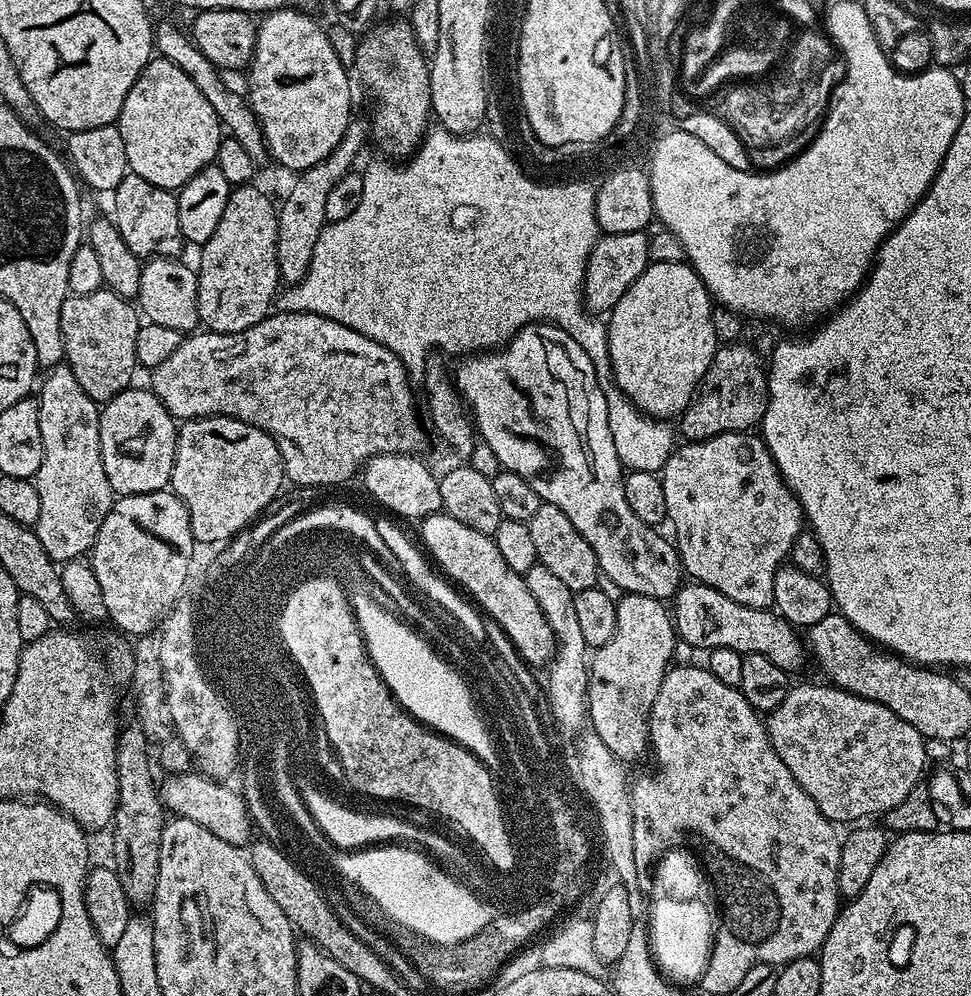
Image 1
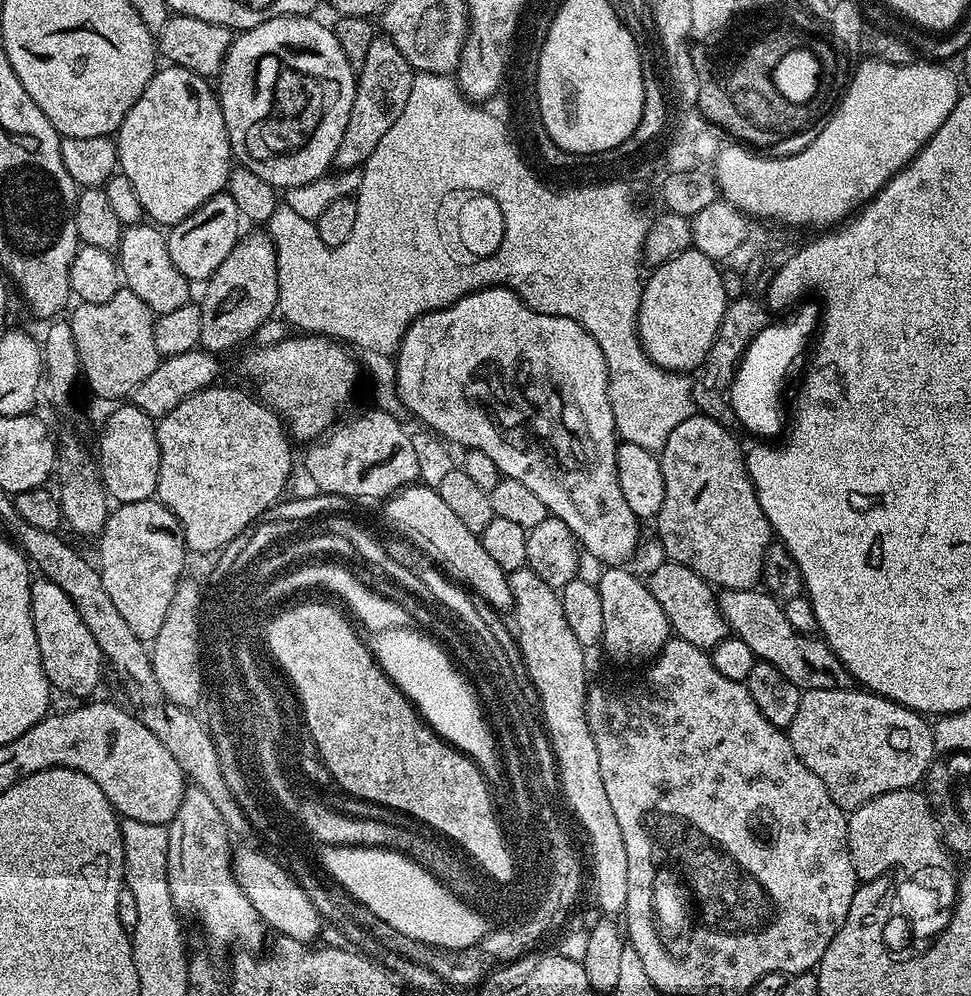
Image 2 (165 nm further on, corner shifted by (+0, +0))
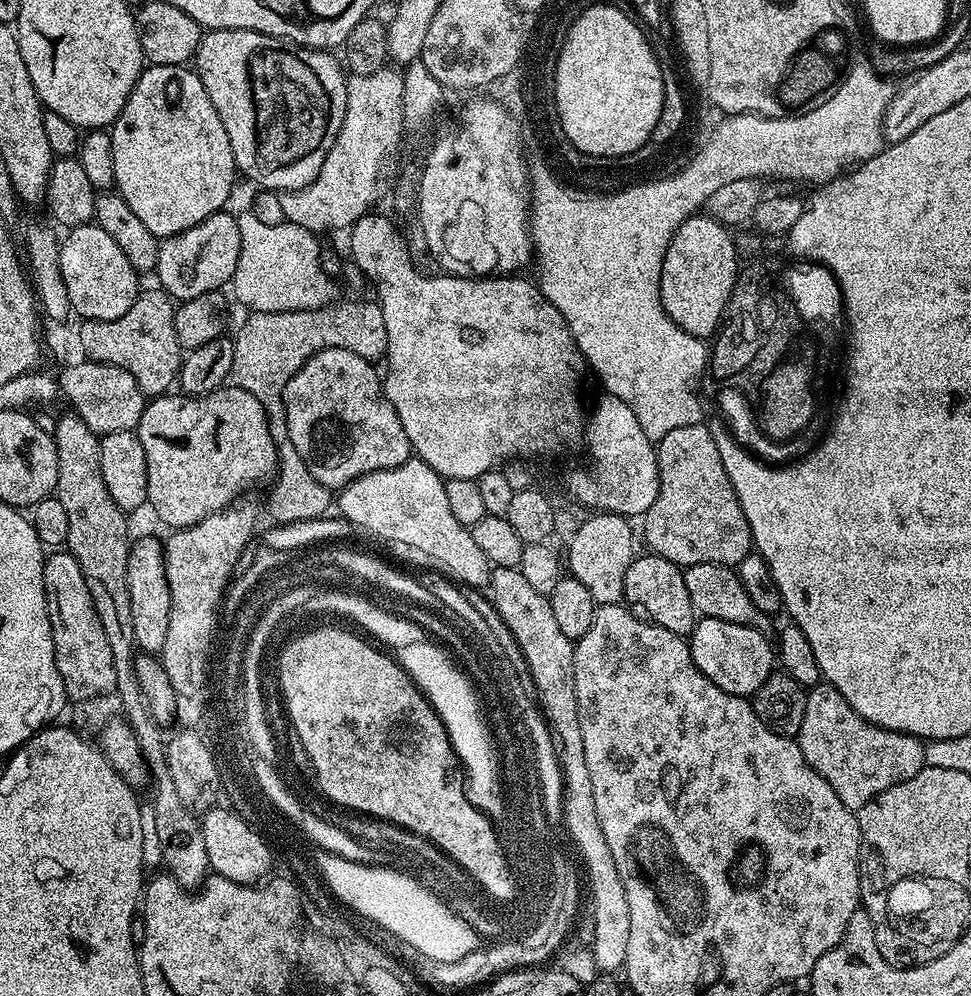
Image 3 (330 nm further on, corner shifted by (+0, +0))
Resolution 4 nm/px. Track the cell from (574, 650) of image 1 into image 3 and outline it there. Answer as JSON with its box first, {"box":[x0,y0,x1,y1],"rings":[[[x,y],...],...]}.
{"box":[486,568,630,974],"rings":[[[493,568],[486,595],[492,599],[493,610],[500,615],[499,623],[505,624],[517,640],[532,675],[548,735],[552,738],[552,748],[556,752],[556,763],[562,773],[562,818],[572,818],[576,812],[572,806],[580,804],[580,836],[588,836],[584,832],[584,818],[588,818],[588,824],[592,820],[592,842],[588,838],[580,838],[580,847],[591,862],[592,876],[600,876],[600,890],[606,890],[608,910],[612,910],[604,922],[604,932],[596,934],[596,938],[600,938],[596,940],[596,966],[604,974],[619,973],[626,962],[626,946],[630,939],[630,906],[626,902],[626,890],[622,886],[618,866],[614,866],[614,854],[610,854],[610,846],[606,846],[606,834],[602,834],[598,810],[594,810],[594,786],[590,786],[590,769],[586,766],[582,726],[578,726],[578,702],[574,694],[574,642],[562,634],[547,596],[534,590],[519,568]]]}

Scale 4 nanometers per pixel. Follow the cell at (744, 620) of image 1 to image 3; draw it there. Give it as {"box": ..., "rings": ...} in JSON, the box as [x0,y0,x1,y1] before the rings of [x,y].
{"box":[623,554,698,637],"rings":[[[655,554],[647,555],[637,555],[626,570],[623,603],[639,620],[649,620],[674,634],[687,637],[696,626],[698,613],[692,609],[692,603],[686,594],[681,565]]]}

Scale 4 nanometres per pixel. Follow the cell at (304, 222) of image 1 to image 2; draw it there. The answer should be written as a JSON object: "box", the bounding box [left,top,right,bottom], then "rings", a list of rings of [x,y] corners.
{"box":[335,38,414,170],"rings":[[[377,38],[370,42],[370,54],[366,54],[366,62],[358,70],[356,78],[356,97],[354,106],[350,106],[350,122],[346,122],[346,134],[342,134],[342,142],[338,142],[335,167],[340,170],[359,169],[374,154],[378,142],[388,133],[390,126],[398,122],[406,101],[410,99],[410,86],[414,70],[406,58],[387,38]]]}

